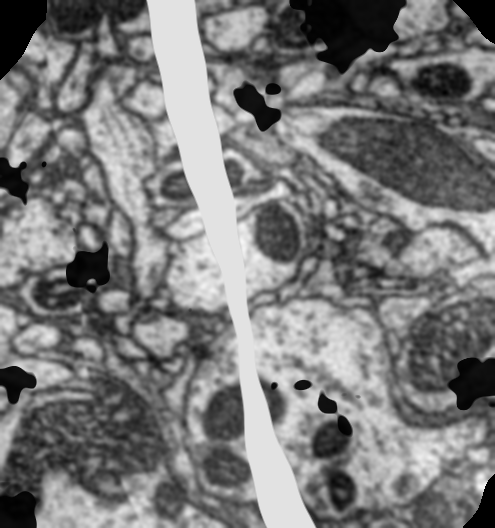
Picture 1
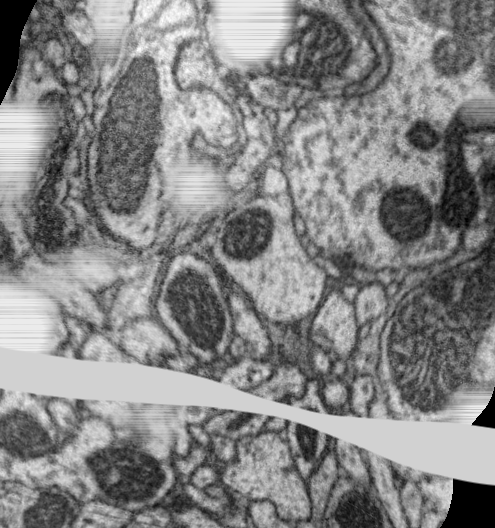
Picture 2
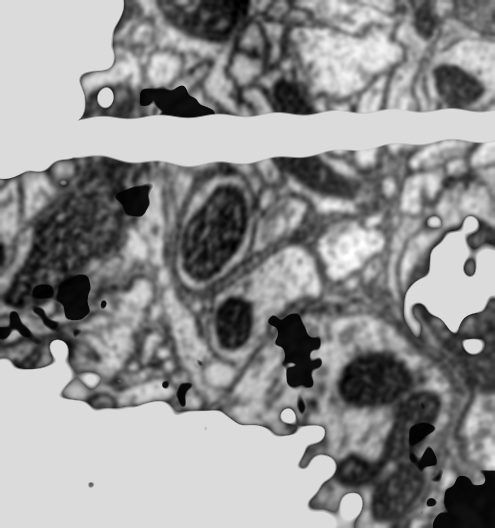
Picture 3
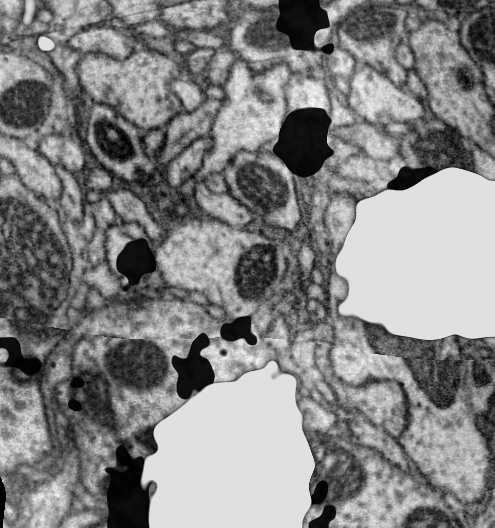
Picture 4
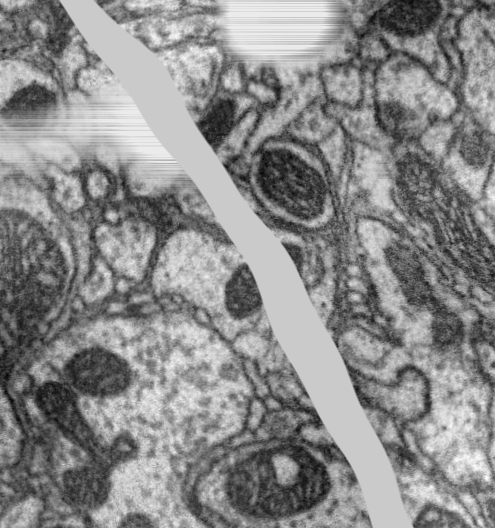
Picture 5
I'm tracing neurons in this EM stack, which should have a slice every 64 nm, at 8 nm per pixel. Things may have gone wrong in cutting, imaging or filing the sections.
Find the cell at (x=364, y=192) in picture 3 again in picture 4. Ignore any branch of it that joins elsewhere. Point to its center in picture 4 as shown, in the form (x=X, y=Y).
(x=186, y=127)

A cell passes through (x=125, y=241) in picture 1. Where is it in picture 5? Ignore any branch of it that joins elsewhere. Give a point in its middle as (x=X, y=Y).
(x=233, y=143)

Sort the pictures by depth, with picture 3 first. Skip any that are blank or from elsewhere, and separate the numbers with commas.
3, 5, 2, 4, 1

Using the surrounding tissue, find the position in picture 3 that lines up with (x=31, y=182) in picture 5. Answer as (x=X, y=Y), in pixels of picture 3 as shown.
(x=456, y=186)

